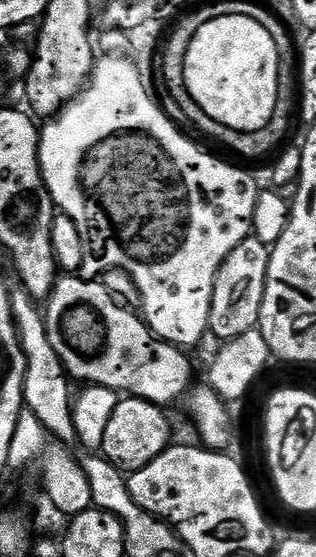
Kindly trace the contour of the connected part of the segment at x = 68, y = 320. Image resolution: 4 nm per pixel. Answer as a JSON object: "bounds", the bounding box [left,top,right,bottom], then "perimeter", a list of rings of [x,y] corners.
{"bounds":[45,277,191,405],"perimeter":[[[82,277],[60,278],[46,300],[45,318],[49,345],[53,345],[53,353],[57,353],[61,365],[72,380],[80,379],[83,385],[108,387],[124,396],[160,405],[177,402],[191,387],[188,352],[158,339],[132,308],[123,306],[110,295],[109,289],[104,287],[102,282]]]}

